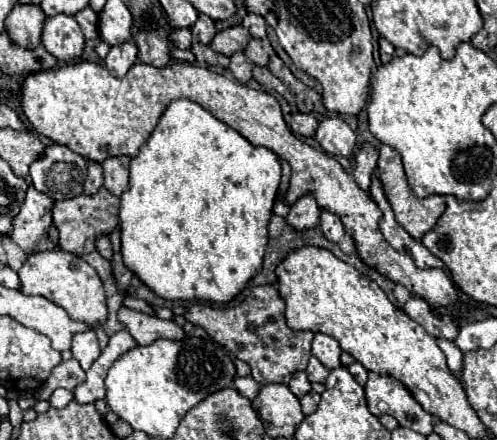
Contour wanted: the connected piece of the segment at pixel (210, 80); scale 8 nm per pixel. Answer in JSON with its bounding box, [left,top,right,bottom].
[22,61,468,317]

